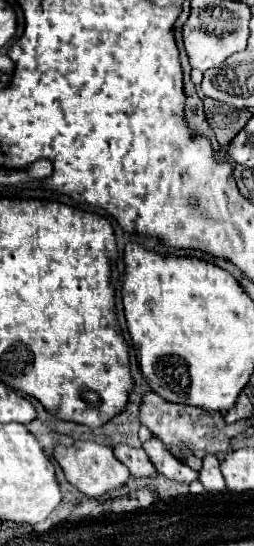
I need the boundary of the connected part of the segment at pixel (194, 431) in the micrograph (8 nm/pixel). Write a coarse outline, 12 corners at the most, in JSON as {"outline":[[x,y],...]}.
{"outline":[[142,398],[140,424],[200,470],[232,438],[220,412]]}

